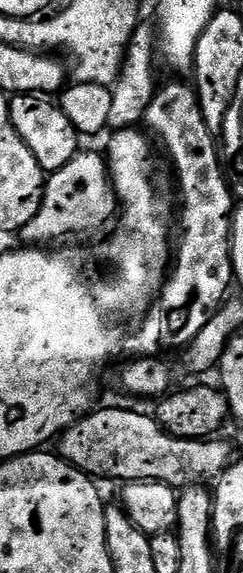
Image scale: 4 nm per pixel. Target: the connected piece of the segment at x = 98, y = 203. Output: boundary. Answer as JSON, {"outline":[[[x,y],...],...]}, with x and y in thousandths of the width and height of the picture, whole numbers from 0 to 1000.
{"outline":[[[333,265],[272,286],[272,293],[239,293],[193,305],[173,360],[140,384],[107,391],[91,415],[115,426],[247,426],[214,422],[247,422],[292,408],[379,408],[420,400],[457,380],[465,386],[481,373],[477,335],[461,328],[432,271]]]}

